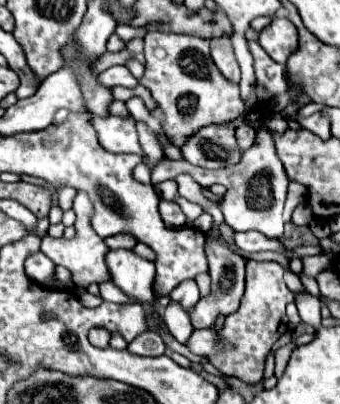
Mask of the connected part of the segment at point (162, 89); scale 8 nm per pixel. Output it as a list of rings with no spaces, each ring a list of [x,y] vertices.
[[[149,31],[145,35],[145,75],[141,83],[151,89],[153,99],[163,111],[163,131],[175,147],[183,147],[187,139],[199,131],[199,127],[233,121],[245,111],[245,101],[241,99],[239,85],[223,79],[221,71],[215,67],[209,55],[209,41],[179,35]]]

